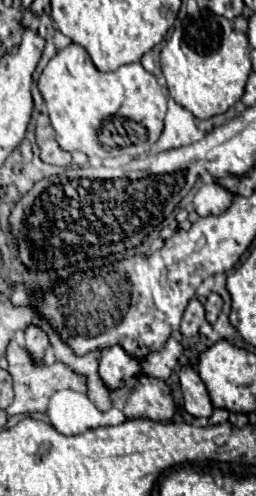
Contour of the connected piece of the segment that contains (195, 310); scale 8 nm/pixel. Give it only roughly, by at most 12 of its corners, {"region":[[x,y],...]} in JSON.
{"region":[[190,300],[182,316],[182,334],[196,336],[204,324],[204,308]]}

